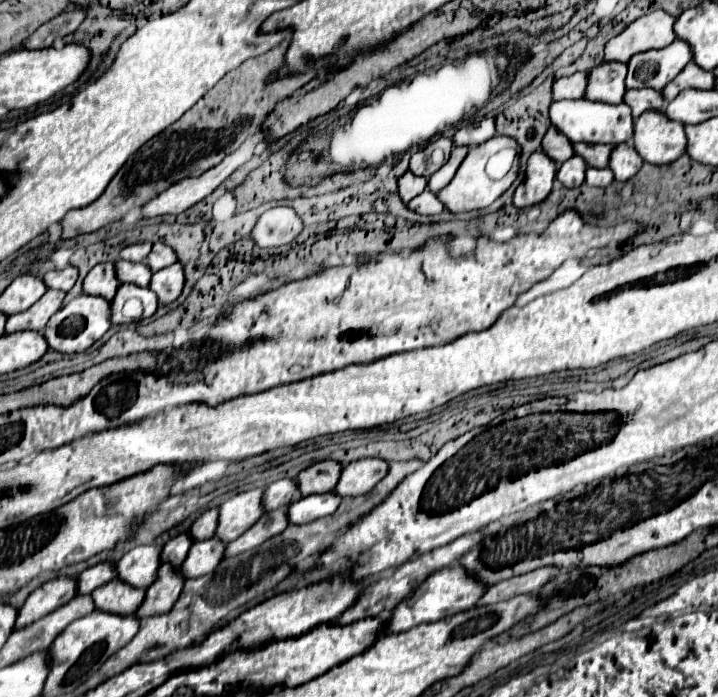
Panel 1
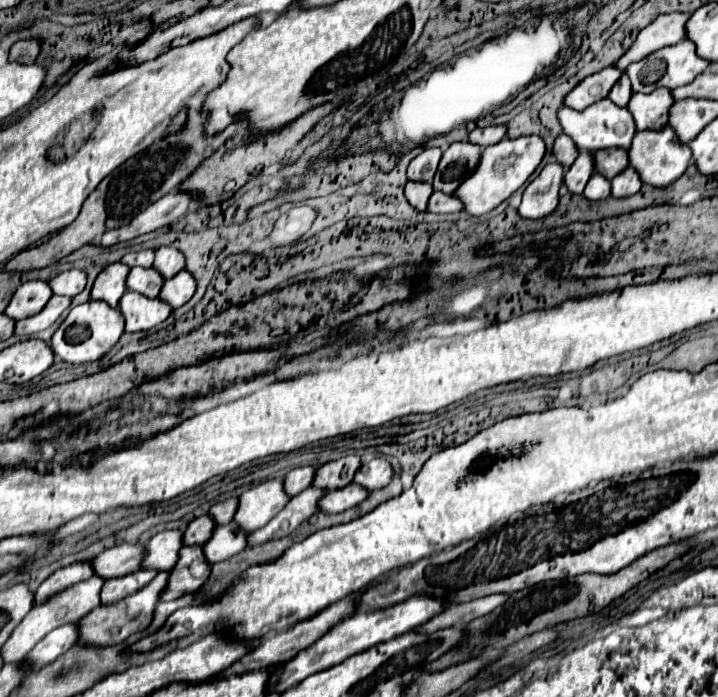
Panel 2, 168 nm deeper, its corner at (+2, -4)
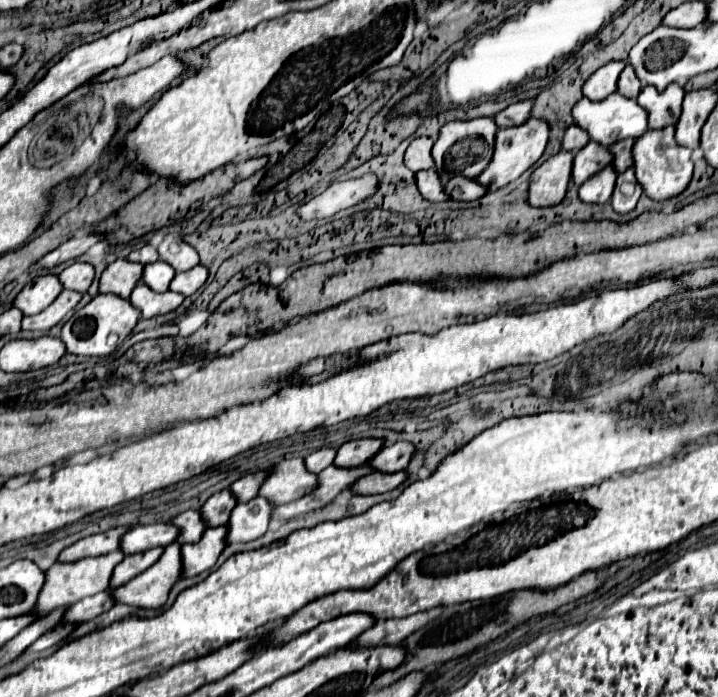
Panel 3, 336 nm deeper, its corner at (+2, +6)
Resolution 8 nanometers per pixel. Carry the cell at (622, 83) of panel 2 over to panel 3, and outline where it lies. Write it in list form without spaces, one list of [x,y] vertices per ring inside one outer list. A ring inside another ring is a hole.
[[[626,66],[626,68],[622,70],[620,78],[618,78],[618,92],[620,92],[622,96],[626,96],[626,98],[636,98],[640,90],[642,90],[642,84],[640,84],[640,80],[636,78],[632,66]]]

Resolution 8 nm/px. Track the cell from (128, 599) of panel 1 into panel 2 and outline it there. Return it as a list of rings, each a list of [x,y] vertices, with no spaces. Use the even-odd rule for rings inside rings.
[[[140,568],[132,574],[120,576],[120,578],[110,578],[104,582],[102,588],[102,604],[112,604],[118,602],[120,598],[126,598],[134,592],[138,592],[140,588],[144,588],[158,572],[156,570],[148,570],[148,568]]]

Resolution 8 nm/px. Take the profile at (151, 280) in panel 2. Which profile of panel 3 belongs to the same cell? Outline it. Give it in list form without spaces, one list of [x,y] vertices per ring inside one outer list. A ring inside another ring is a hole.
[[[154,262],[154,264],[146,264],[144,266],[144,274],[142,274],[142,282],[146,286],[150,286],[154,292],[166,292],[170,286],[170,280],[174,278],[174,268],[170,268],[166,262]]]

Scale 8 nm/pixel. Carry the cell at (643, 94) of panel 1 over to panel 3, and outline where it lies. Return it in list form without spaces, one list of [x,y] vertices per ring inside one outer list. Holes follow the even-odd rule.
[[[668,84],[666,90],[658,92],[654,86],[644,86],[638,104],[648,112],[648,128],[664,128],[676,124],[680,116],[684,90],[678,84]]]

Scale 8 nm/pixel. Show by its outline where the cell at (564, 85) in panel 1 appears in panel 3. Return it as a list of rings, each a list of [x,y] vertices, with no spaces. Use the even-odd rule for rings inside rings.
[[[614,60],[598,68],[598,72],[594,72],[582,86],[582,94],[590,100],[604,100],[612,92],[616,92],[616,80],[624,66],[626,66],[624,60]]]

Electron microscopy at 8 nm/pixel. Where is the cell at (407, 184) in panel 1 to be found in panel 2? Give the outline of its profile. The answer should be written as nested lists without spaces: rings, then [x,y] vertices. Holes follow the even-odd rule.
[[[408,182],[406,184],[406,198],[418,212],[426,212],[428,198],[432,196],[432,192],[434,192],[432,184],[428,182]]]

